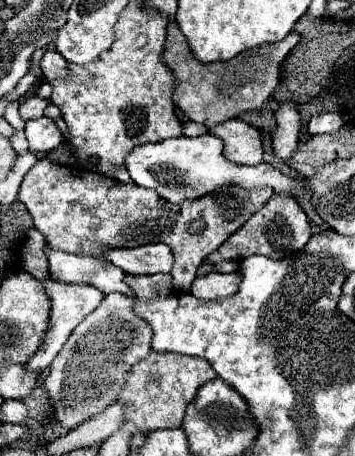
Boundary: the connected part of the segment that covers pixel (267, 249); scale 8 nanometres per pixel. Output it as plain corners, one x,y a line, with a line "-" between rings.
273,194
261,210
257,210
233,236
229,236
229,240
225,240
221,244
221,248
217,248
217,252
213,252
207,258
207,262
209,264
219,264
223,260
241,262
243,258
253,256
253,254
261,254
261,256
279,260
279,258
287,258
295,252
299,252
309,242
309,238
311,238
309,218
301,210
297,200
287,194

